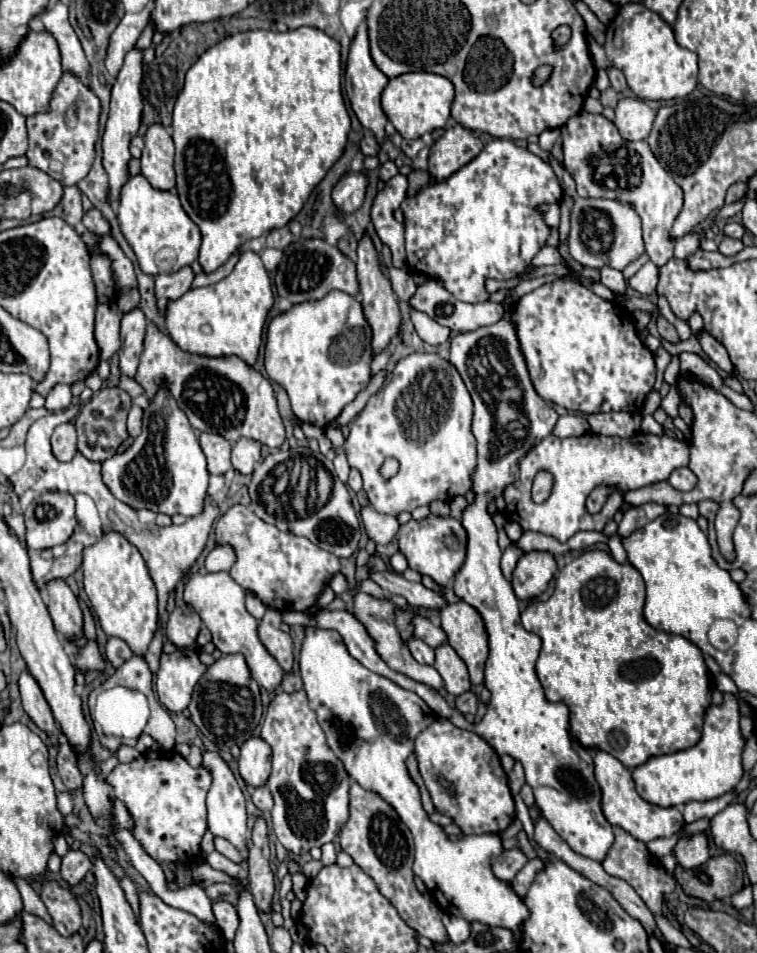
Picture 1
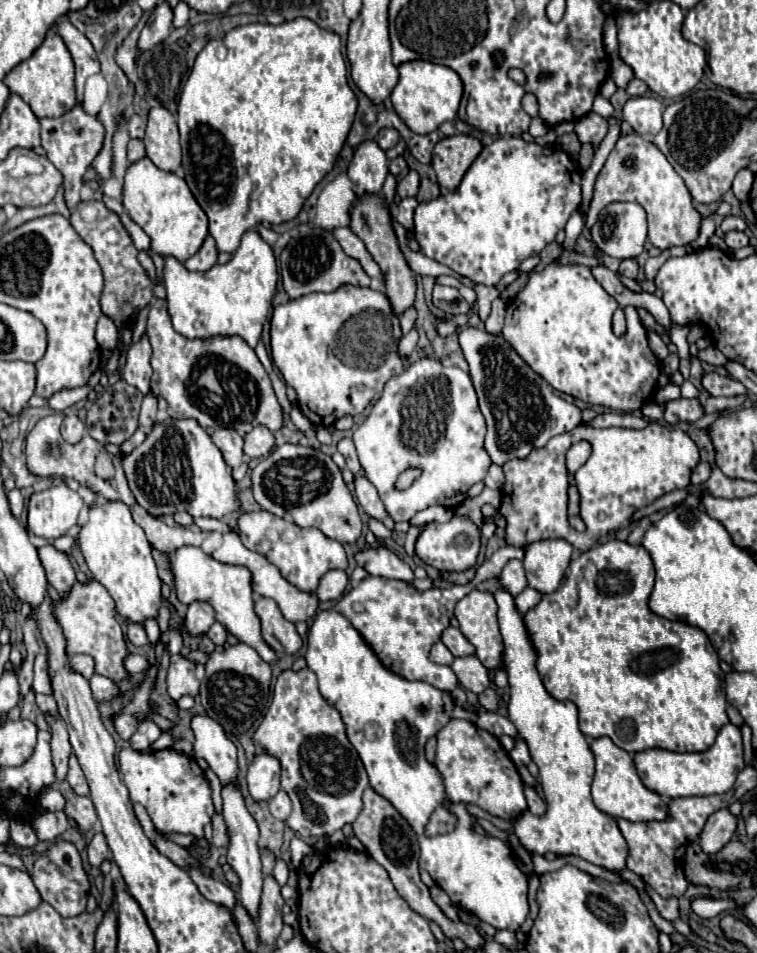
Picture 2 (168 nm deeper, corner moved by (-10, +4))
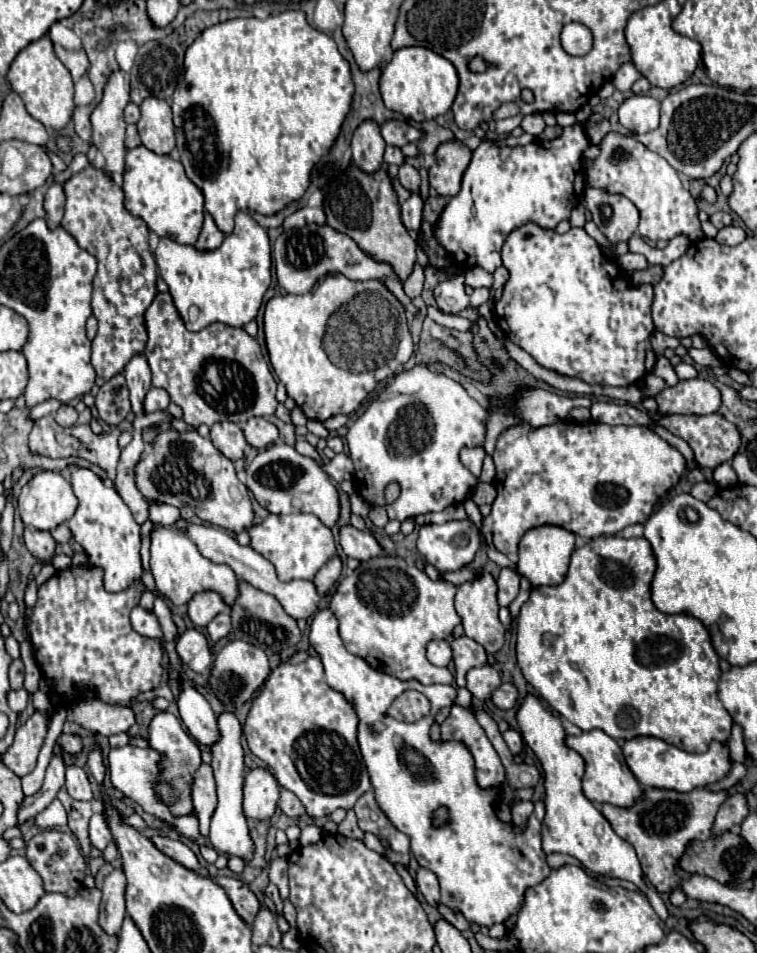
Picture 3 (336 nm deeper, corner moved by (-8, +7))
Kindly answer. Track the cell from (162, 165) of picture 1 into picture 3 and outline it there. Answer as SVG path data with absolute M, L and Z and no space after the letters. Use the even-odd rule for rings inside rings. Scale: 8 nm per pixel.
M150 97L140 105L142 117L138 121L138 133L142 145L158 155L170 155L176 149L172 111L164 99Z

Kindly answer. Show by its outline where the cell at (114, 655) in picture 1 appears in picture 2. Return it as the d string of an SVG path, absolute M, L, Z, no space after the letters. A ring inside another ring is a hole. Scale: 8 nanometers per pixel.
M132 622L128 624L128 638L134 646L146 646L148 644L148 638L146 638L146 630L142 624L138 622Z

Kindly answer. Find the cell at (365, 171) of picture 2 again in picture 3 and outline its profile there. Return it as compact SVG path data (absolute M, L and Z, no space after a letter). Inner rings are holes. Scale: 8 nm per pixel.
M364 121L352 137L352 163L366 173L374 173L382 167L384 155L384 139L374 121Z

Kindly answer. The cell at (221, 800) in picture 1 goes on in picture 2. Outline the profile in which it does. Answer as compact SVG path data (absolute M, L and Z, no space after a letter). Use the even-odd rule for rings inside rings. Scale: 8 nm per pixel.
M206 714L192 716L194 756L204 758L216 772L220 782L230 782L238 776L236 746L226 736L224 728Z

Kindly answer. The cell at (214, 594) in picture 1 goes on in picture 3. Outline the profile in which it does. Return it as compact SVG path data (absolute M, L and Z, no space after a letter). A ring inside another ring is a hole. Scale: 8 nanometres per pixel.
M160 527L152 531L152 547L150 547L150 569L156 579L156 587L160 595L166 595L174 605L184 605L192 599L194 593L200 591L216 591L228 607L234 605L234 599L238 599L238 575L226 565L216 565L202 557L198 547L194 547L194 541L188 539L182 533L176 533L172 529Z

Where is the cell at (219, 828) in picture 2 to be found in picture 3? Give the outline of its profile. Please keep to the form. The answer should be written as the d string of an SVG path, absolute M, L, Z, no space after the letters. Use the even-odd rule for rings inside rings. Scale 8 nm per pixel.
M202 763L200 769L194 773L192 801L194 801L198 821L200 821L200 833L202 833L204 839L208 839L210 815L214 815L214 807L216 807L216 783L214 783L210 765Z

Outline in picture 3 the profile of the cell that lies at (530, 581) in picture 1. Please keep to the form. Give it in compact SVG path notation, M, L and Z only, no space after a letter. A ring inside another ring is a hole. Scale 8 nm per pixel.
M542 525L536 529L526 531L526 535L520 539L518 545L518 573L526 577L534 587L540 585L560 585L566 577L570 555L574 551L574 535L562 527L554 525Z

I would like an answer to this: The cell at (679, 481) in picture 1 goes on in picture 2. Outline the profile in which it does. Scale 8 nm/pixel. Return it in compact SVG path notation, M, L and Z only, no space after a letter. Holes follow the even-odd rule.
M700 461L692 471L692 484L696 482L706 482L710 478L710 464Z

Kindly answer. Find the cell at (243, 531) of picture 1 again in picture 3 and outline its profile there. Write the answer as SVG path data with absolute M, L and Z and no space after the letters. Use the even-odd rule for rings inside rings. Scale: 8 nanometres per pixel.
M292 513L292 515L268 515L260 525L252 525L248 529L250 547L264 555L278 573L278 579L308 579L312 581L316 571L336 557L336 543L332 531L316 517L308 513Z

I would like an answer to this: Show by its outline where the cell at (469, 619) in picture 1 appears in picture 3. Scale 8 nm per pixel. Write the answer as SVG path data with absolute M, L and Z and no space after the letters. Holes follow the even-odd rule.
M482 573L474 581L462 583L458 587L458 591L456 591L456 601L454 603L456 603L456 611L458 611L458 615L462 619L462 625L464 625L464 635L468 635L476 643L480 643L486 649L486 653L490 653L490 655L494 655L496 651L500 651L502 645L504 645L506 629L504 629L504 625L498 619L496 581L492 579L492 575Z

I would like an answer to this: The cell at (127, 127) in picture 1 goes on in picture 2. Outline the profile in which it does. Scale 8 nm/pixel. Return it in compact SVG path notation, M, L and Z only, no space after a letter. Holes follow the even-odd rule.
M162 2L152 10L152 14L148 18L148 24L140 32L140 40L138 40L138 48L142 52L154 48L164 38L168 38L168 34L172 30L172 16L174 14L172 14L172 8L170 8L168 2Z

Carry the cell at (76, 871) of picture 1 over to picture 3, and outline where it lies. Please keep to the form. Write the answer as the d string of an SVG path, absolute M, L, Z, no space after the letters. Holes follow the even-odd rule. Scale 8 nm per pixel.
M94 813L90 819L90 841L98 851L104 851L106 845L112 841L104 813Z

